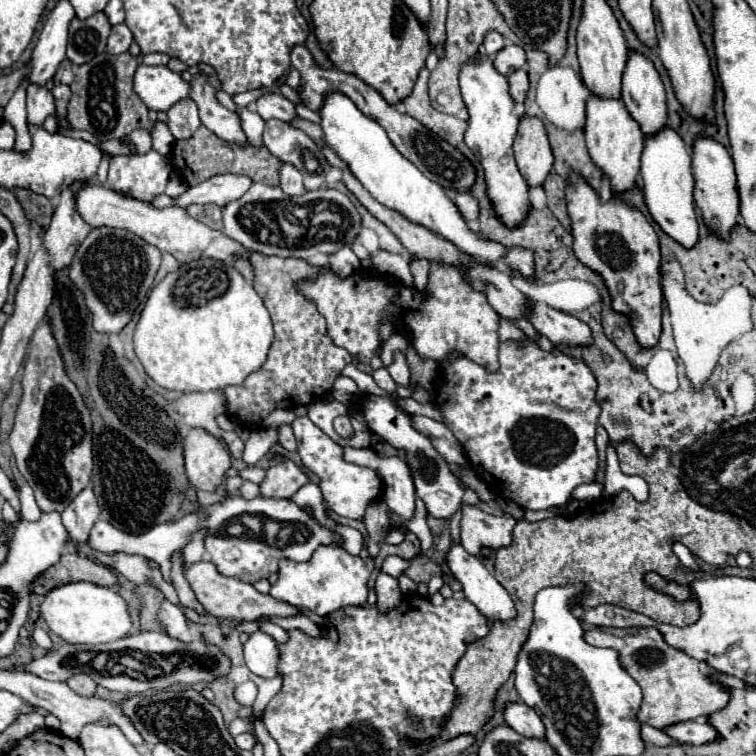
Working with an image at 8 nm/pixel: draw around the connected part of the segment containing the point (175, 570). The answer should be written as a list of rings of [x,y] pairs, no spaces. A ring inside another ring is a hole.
[[[176,554],[176,556],[172,558],[172,564],[174,564],[174,566],[172,566],[170,578],[172,578],[172,584],[174,584],[176,594],[178,594],[178,598],[180,598],[180,606],[192,608],[198,616],[206,616],[204,606],[196,600],[196,596],[194,596],[194,592],[192,592],[190,584],[186,582],[186,578],[184,578],[184,574],[182,574],[182,556],[180,556],[180,554]]]

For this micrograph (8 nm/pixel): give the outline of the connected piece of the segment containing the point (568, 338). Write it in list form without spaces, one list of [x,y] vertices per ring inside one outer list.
[[[536,302],[534,312],[530,312],[528,318],[534,324],[534,328],[542,336],[550,338],[556,346],[566,344],[570,348],[584,348],[594,342],[592,330],[588,324],[584,324],[582,320],[578,320],[572,314],[554,310],[546,304]]]

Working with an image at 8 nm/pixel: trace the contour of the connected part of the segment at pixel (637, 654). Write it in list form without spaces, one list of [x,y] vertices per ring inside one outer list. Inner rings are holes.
[[[592,626],[586,632],[586,642],[592,646],[616,648],[620,652],[620,660],[624,668],[642,686],[643,699],[638,712],[638,720],[642,724],[650,724],[662,730],[684,720],[710,716],[722,710],[730,700],[728,686],[714,678],[716,670],[712,666],[666,644],[664,636],[656,628],[596,628]]]

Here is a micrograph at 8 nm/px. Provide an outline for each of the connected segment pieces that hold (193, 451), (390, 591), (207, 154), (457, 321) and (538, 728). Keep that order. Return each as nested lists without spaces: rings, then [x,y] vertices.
[[[192,428],[186,432],[186,438],[184,438],[184,462],[186,462],[188,482],[196,490],[214,492],[226,480],[224,474],[232,464],[232,456],[228,454],[226,446],[218,438],[214,438],[210,432],[206,432],[202,428]]]
[[[380,574],[376,580],[376,594],[378,594],[378,608],[380,610],[390,610],[394,606],[398,606],[402,602],[402,592],[398,588],[398,580],[388,576],[388,574]]]
[[[200,126],[194,132],[192,138],[176,142],[174,144],[174,154],[176,154],[176,160],[182,160],[180,172],[190,186],[196,186],[196,184],[200,184],[200,182],[204,182],[204,180],[208,180],[216,174],[240,174],[240,176],[248,176],[254,182],[262,182],[262,184],[268,184],[268,186],[278,186],[280,184],[278,170],[282,168],[282,162],[278,158],[274,158],[266,150],[266,146],[240,148],[236,144],[228,144],[228,142],[220,140],[206,126]]]
[[[430,262],[428,284],[426,284],[426,290],[420,292],[412,286],[402,286],[402,284],[396,284],[394,290],[392,288],[388,290],[388,278],[384,278],[380,274],[372,274],[370,270],[356,270],[352,276],[340,278],[332,270],[320,268],[316,280],[298,282],[298,290],[306,300],[314,302],[318,312],[326,318],[326,334],[332,338],[332,342],[336,346],[346,348],[354,358],[358,358],[358,362],[368,364],[374,354],[380,354],[382,340],[380,340],[378,326],[382,320],[388,320],[394,324],[394,328],[398,332],[402,328],[402,332],[406,332],[410,336],[410,342],[422,360],[430,358],[430,360],[436,360],[438,364],[444,364],[450,354],[452,356],[466,356],[468,360],[494,372],[494,370],[498,370],[500,316],[488,304],[486,294],[472,288],[472,284],[466,280],[466,272],[468,272],[468,268],[462,264],[452,266],[452,264],[442,264],[442,262]]]
[[[516,702],[516,704],[508,704],[504,710],[504,718],[506,724],[510,728],[514,728],[518,734],[522,734],[524,738],[538,738],[538,740],[546,740],[546,726],[540,720],[538,712],[528,708],[524,702]]]

